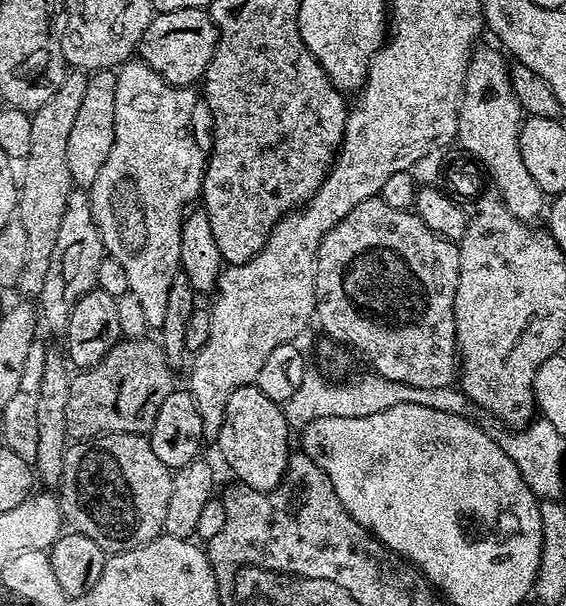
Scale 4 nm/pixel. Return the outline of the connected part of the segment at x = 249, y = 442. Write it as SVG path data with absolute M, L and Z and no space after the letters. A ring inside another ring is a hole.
M254 384L238 388L226 400L220 434L215 445L220 445L220 454L226 465L232 469L237 483L249 486L252 490L272 490L279 486L284 471L288 468L288 418L281 403L270 400Z

